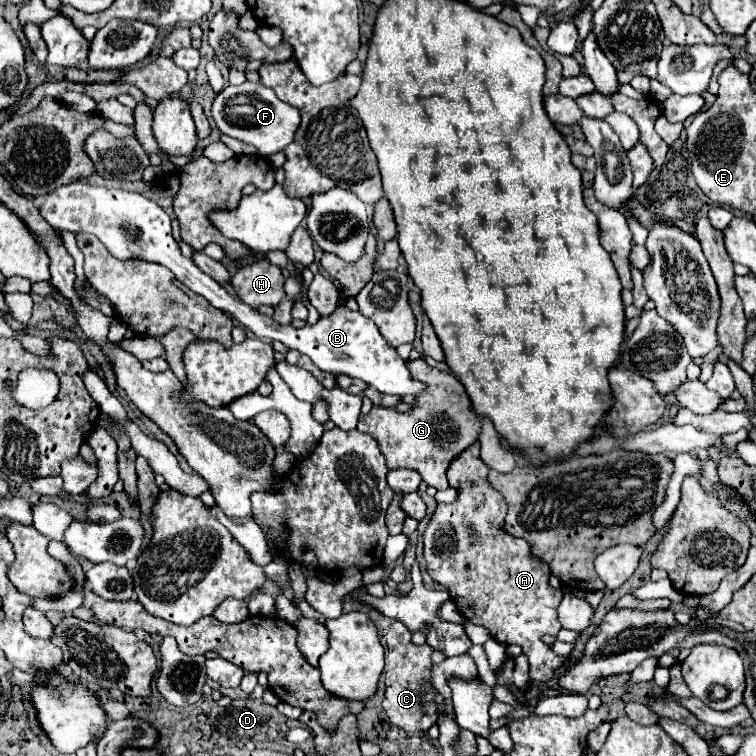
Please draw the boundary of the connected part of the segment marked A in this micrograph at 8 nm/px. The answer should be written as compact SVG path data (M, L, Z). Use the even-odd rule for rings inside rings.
M480 443L470 445L460 457L456 457L448 469L450 487L458 489L456 501L448 505L438 505L432 513L426 531L424 531L424 559L426 571L434 583L448 589L450 599L456 603L458 611L476 625L484 625L490 629L492 637L506 645L520 645L530 661L530 677L532 681L550 681L554 673L564 669L566 659L560 659L548 645L542 643L544 633L556 635L562 627L556 619L556 611L562 599L562 591L550 587L550 569L542 565L530 551L530 545L524 539L512 537L504 531L504 515L508 505L504 497L488 483L488 467L480 459Z

